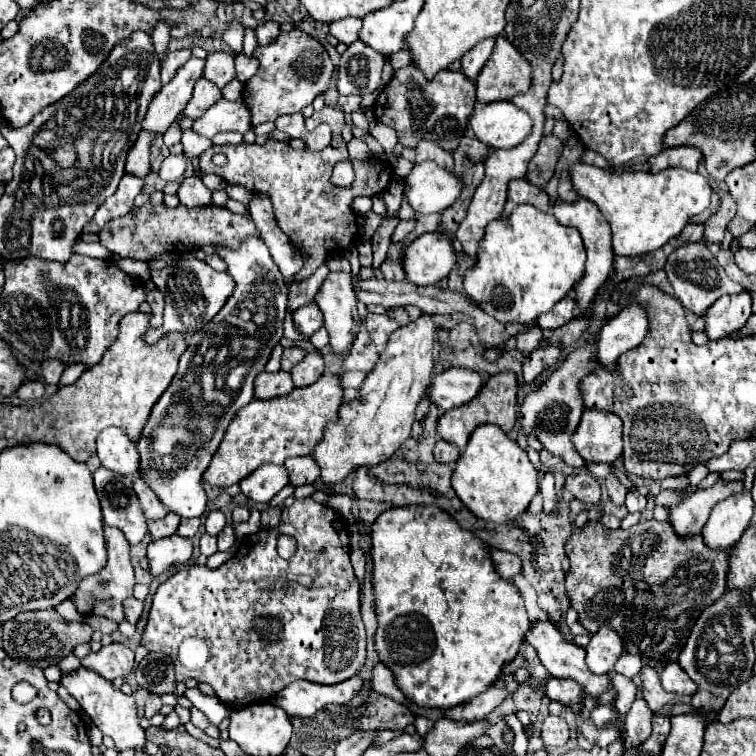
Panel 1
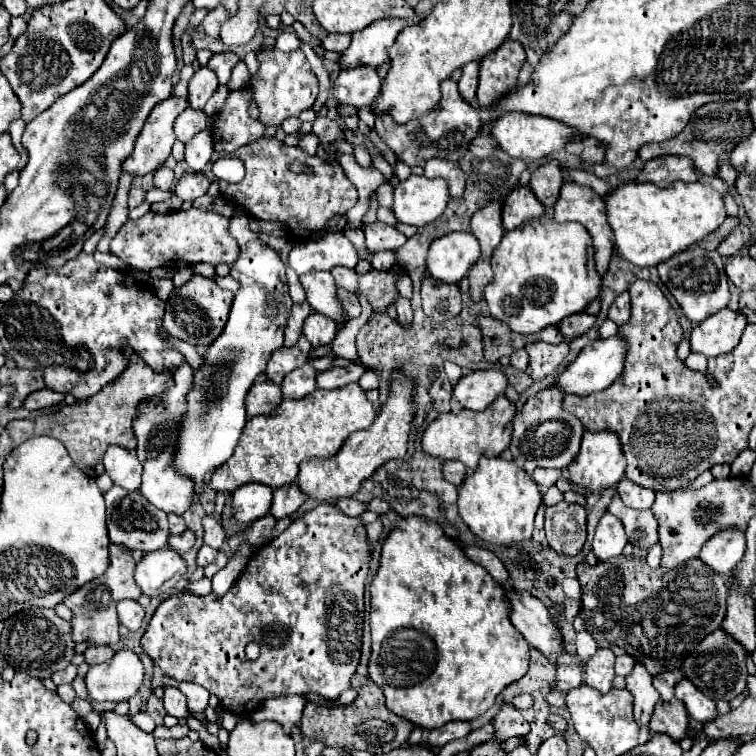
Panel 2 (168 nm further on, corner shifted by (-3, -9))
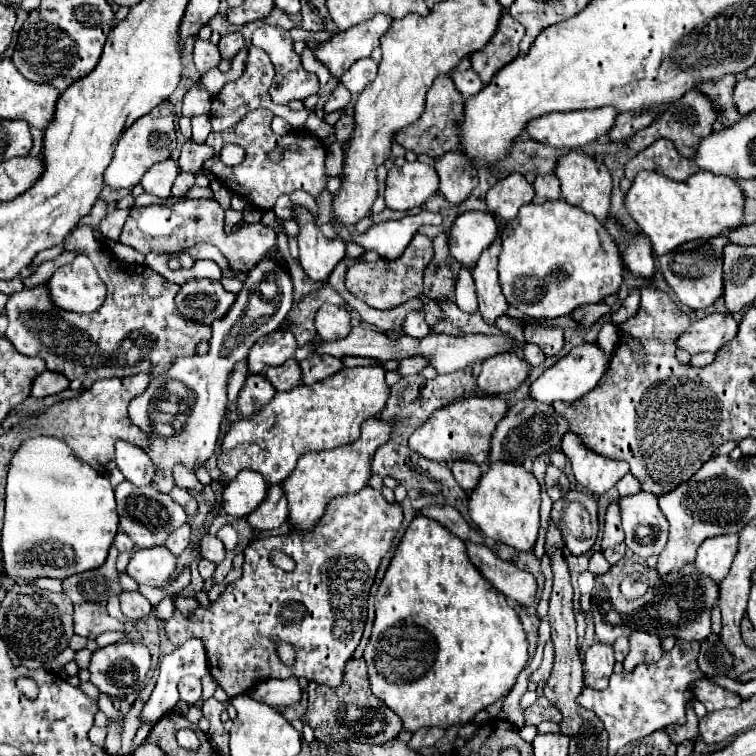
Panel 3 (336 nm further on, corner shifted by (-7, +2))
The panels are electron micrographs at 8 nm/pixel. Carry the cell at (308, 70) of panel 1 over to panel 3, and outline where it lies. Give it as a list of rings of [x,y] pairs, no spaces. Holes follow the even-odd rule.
[[[264,24],[262,28],[258,28],[254,32],[252,46],[262,48],[270,56],[270,60],[272,60],[272,64],[276,68],[276,78],[274,78],[274,84],[270,88],[270,96],[272,96],[272,100],[276,104],[288,104],[290,100],[304,100],[304,98],[318,92],[318,88],[320,88],[318,86],[318,76],[304,70],[304,66],[300,62],[300,56],[294,52],[294,42],[292,42],[288,30],[284,30],[280,26]]]

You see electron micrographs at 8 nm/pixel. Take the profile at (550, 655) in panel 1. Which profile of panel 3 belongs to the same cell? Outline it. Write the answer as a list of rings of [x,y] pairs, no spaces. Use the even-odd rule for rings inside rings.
[[[466,540],[466,548],[468,548],[468,556],[472,564],[482,572],[482,576],[494,588],[498,588],[506,598],[518,604],[524,604],[524,606],[532,604],[536,594],[536,580],[530,572],[500,560],[484,544],[472,544],[470,540]]]

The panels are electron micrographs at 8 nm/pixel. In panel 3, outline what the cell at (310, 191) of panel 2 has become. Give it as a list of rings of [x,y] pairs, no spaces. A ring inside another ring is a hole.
[[[260,108],[256,112],[250,112],[248,116],[244,116],[244,120],[240,120],[240,124],[236,124],[236,128],[232,128],[232,132],[212,132],[208,138],[208,144],[214,146],[216,154],[214,158],[204,162],[204,168],[208,168],[224,186],[228,186],[234,194],[242,194],[250,204],[258,206],[260,210],[272,210],[274,202],[278,196],[282,194],[292,194],[294,190],[306,190],[312,196],[318,196],[324,186],[326,186],[326,178],[324,178],[324,146],[320,144],[318,138],[306,134],[306,132],[290,132],[284,136],[284,160],[282,162],[270,162],[268,160],[268,152],[276,148],[276,144],[280,144],[280,136],[276,136],[270,128],[272,122],[272,112]],[[226,144],[238,144],[244,148],[246,156],[244,162],[238,166],[226,166],[220,160],[220,148],[224,148]],[[290,144],[298,144],[296,152],[290,152]]]

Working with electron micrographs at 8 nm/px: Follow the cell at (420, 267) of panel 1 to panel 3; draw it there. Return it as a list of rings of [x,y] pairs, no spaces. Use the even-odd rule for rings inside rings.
[[[464,212],[450,228],[450,254],[464,266],[472,268],[482,250],[498,236],[496,216],[490,212]]]

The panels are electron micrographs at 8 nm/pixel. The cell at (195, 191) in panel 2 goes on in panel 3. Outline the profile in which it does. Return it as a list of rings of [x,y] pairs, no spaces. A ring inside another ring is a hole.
[[[186,140],[180,152],[180,170],[182,172],[200,172],[202,164],[214,156],[214,148],[208,144],[198,144],[194,140]]]

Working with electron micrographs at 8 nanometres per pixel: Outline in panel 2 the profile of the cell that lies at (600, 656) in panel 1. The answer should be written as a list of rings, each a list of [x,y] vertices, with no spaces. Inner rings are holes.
[[[598,649],[590,661],[584,665],[584,681],[586,685],[608,693],[612,689],[612,679],[614,679],[614,651],[612,649]]]

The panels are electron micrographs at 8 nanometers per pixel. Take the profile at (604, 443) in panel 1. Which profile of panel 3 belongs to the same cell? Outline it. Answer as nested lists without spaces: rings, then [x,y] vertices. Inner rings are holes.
[[[568,432],[562,438],[562,450],[572,464],[578,484],[582,484],[588,492],[592,492],[596,496],[614,488],[616,482],[628,472],[626,462],[608,460],[608,458],[592,452],[590,448],[586,448],[582,444],[582,440],[574,432]]]

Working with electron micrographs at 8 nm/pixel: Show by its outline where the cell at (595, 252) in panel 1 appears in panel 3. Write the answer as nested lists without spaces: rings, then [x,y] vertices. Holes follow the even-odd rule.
[[[570,150],[556,160],[554,174],[558,176],[558,180],[562,184],[562,198],[568,204],[578,206],[584,212],[596,216],[600,220],[600,224],[604,224],[604,220],[608,218],[608,212],[610,212],[610,190],[612,190],[612,176],[610,176],[610,170],[606,168],[606,164],[600,158],[584,154],[582,150]]]

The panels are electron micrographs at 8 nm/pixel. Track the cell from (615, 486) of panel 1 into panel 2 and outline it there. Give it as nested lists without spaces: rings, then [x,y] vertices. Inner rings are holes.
[[[618,495],[612,497],[608,511],[624,523],[628,541],[638,545],[642,551],[648,551],[658,541],[658,523],[656,523],[652,511],[630,509],[622,503],[622,499]]]

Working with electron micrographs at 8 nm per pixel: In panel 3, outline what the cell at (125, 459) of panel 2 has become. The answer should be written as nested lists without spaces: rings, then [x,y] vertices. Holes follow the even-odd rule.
[[[124,440],[116,442],[116,464],[118,470],[126,476],[126,480],[136,486],[150,486],[152,476],[156,474],[150,456],[142,448]]]

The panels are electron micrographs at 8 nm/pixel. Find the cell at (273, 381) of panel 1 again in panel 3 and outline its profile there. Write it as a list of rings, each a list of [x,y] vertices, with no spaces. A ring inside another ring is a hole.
[[[248,374],[238,394],[236,408],[242,418],[250,418],[254,416],[254,412],[260,412],[260,408],[264,408],[264,404],[268,404],[274,398],[274,394],[276,390],[262,374]]]

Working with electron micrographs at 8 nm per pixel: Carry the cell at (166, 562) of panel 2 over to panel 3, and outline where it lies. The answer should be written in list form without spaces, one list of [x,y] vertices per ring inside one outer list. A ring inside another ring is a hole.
[[[160,546],[150,550],[138,550],[130,558],[126,574],[134,578],[138,584],[160,588],[170,580],[174,570],[176,570],[176,558],[172,556],[172,552]]]

